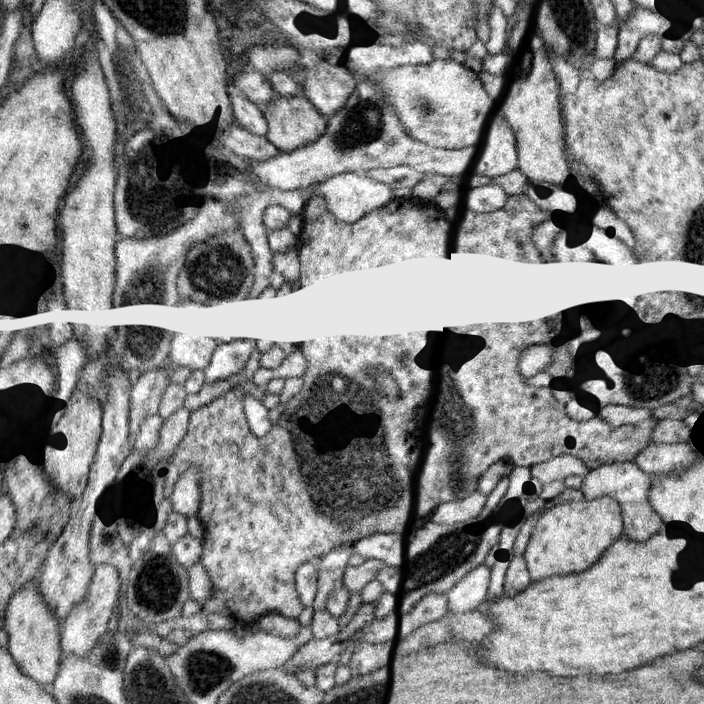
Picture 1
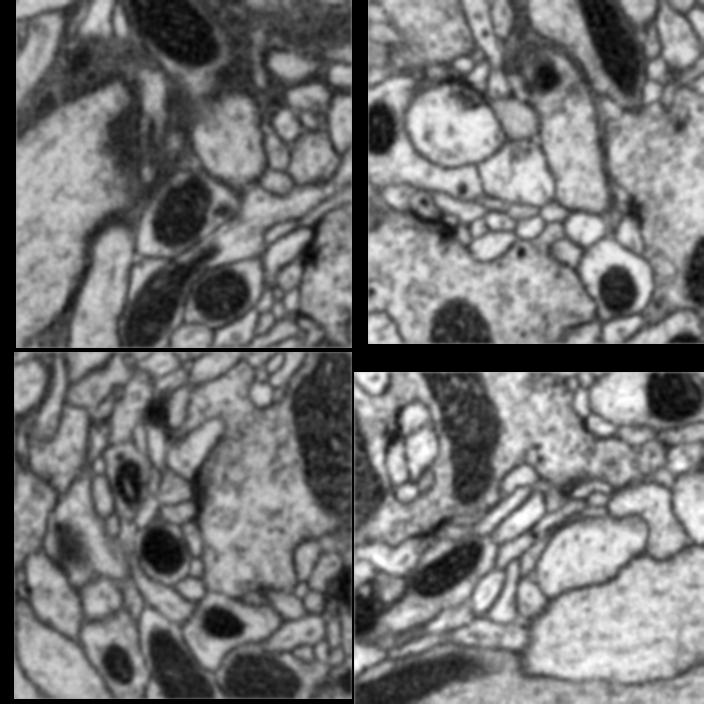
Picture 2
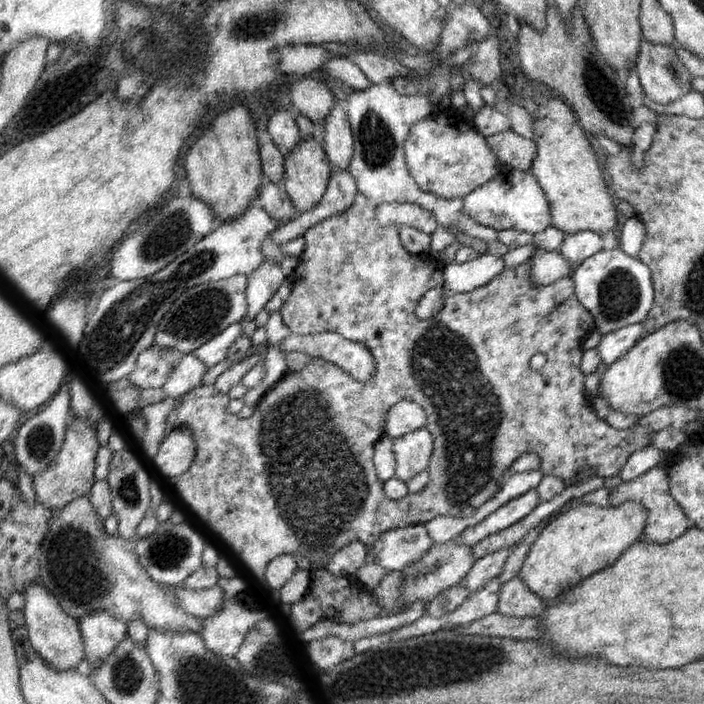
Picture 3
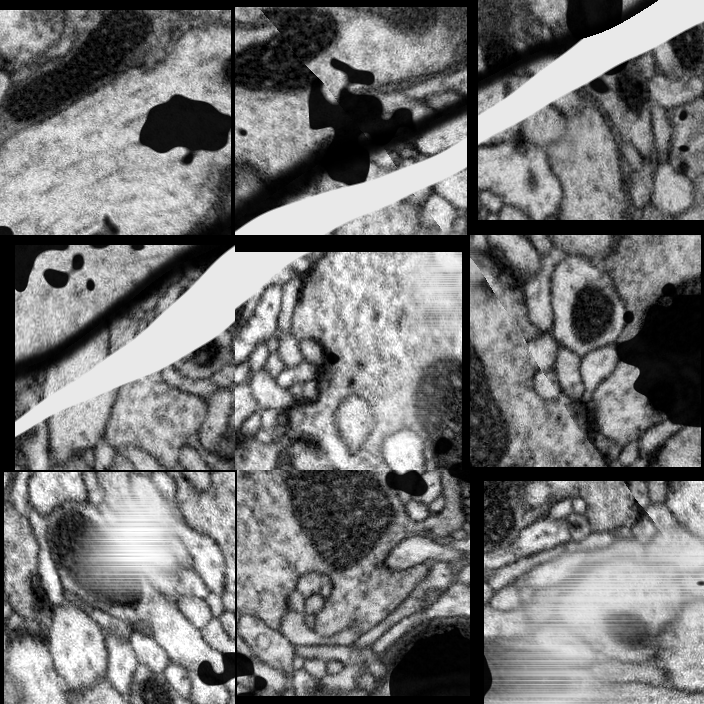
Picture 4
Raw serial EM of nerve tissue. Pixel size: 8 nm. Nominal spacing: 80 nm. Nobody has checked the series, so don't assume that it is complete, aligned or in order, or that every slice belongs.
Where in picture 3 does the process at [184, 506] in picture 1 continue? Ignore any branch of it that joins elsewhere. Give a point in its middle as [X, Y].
[177, 451]

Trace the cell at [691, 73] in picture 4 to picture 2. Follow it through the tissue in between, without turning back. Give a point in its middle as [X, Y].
[681, 49]

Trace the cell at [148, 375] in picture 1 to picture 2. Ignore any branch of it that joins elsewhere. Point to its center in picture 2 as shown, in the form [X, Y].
[130, 413]

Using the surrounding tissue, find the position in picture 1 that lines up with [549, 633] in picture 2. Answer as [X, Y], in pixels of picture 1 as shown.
[537, 622]

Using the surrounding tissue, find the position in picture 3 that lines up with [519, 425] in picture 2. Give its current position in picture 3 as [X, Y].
[518, 413]

